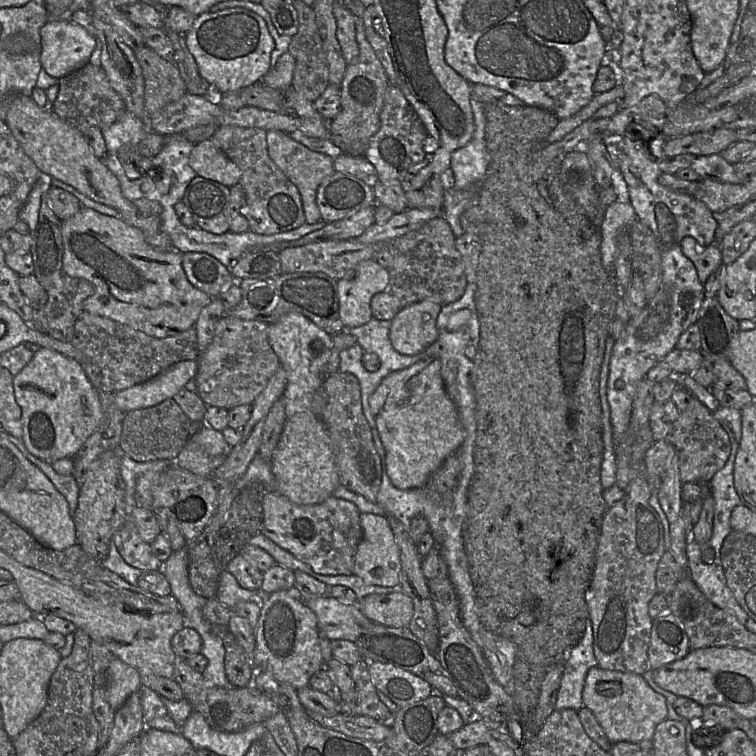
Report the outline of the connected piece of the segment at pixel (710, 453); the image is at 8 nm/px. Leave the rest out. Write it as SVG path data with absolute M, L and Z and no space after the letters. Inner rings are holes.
M692 397L690 407L671 423L667 440L678 456L679 477L683 483L708 483L727 462L731 443L725 430L714 418L713 412Z

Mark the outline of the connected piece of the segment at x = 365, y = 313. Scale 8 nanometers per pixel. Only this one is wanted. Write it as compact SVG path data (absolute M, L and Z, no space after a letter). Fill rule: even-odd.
M374 260L358 264L352 280L337 281L339 315L344 328L362 326L372 318L372 297L389 288L390 272Z

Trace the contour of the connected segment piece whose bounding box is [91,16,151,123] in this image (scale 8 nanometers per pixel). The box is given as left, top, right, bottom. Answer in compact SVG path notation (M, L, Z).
M92 16L92 22L96 29L96 48L91 56L91 62L97 63L100 60L100 67L105 71L111 87L123 99L127 111L144 123L150 123L151 117L146 115L144 109L144 78L134 51L120 40L109 24L95 16Z

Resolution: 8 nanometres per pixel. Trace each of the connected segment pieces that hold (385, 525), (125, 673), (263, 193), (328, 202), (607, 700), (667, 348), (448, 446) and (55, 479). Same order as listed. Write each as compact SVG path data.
M361 513L360 521L363 537L355 554L353 574L360 577L368 585L381 587L400 586L400 549L387 518L374 513Z
M115 658L106 673L106 698L110 706L117 711L128 697L142 689L139 671Z
M220 126L211 140L241 171L246 194L245 216L252 232L272 235L288 232L306 223L297 186L275 165L268 154L267 131L261 128Z
M339 171L322 180L317 188L316 203L325 223L345 219L363 208L378 204L373 187Z
M592 667L585 678L582 699L612 744L652 740L657 725L667 719L665 697L654 691L643 675L636 673Z
M641 118L633 120L616 142L617 169L626 182L624 198L632 205L637 221L650 229L661 255L661 286L642 311L630 318L621 336L612 344L606 397L614 448L629 426L640 381L675 349L680 335L695 324L706 297L704 284L699 280L694 264L682 253L681 241L692 237L702 247L708 247L715 243L718 228L718 215L703 202L659 183L659 176L663 173L660 163L665 157L663 145L667 139L660 128L660 122L654 125Z
M419 360L408 368L387 375L369 397L377 429L385 448L385 470L398 489L421 488L440 469L445 460L455 454L465 440L466 432L456 407L448 396L441 376L441 361Z
M8 435L8 438L16 445L22 454L36 467L38 467L54 484L56 489L66 498L69 504L69 512L74 517L78 507L80 486L72 475L58 474L51 463L41 460L40 458L31 454L22 439L15 438Z

